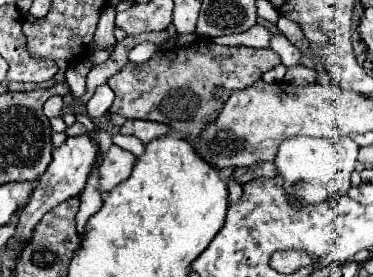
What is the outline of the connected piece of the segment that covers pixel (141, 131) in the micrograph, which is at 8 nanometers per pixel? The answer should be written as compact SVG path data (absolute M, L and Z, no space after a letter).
M126 121L122 127L120 127L120 133L122 135L134 135L138 137L142 143L148 143L160 135L166 135L170 131L168 125L164 123L156 123L156 121Z

